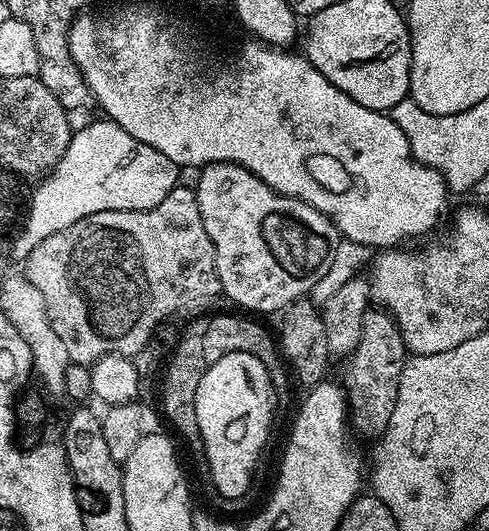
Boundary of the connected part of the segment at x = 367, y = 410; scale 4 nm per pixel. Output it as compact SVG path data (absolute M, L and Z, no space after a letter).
M369 308L362 323L362 339L358 347L347 358L348 374L343 384L346 388L346 400L350 410L350 425L364 437L379 438L394 415L394 403L398 403L398 383L402 379L404 363L409 356L404 346L400 324L391 313L379 308Z

